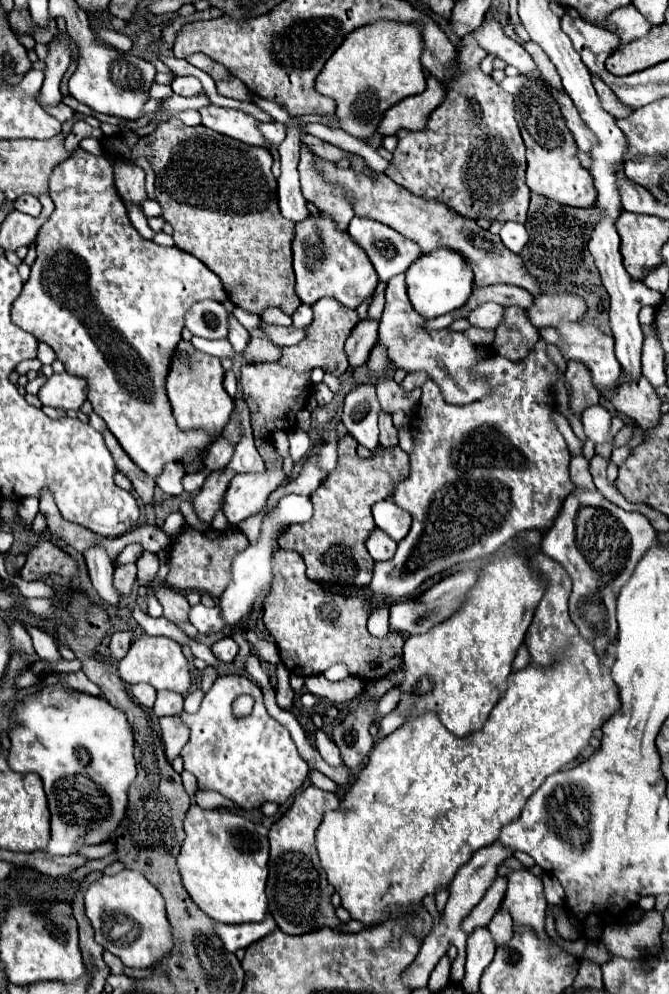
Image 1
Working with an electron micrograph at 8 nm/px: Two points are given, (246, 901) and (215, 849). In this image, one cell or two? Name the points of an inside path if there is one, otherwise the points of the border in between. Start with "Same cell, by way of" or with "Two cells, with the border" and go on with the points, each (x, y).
Same cell, by way of (232, 878)

